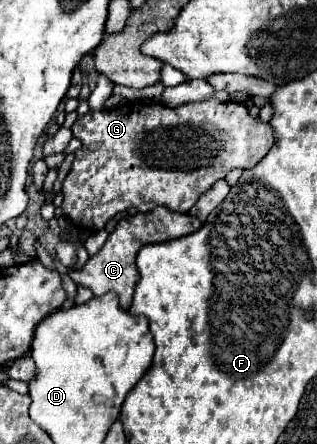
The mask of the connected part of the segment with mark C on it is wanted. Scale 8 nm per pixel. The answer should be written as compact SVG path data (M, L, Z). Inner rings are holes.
M161 205L147 211L147 213L135 213L135 215L125 217L117 223L115 231L107 237L101 251L97 255L89 257L89 261L85 263L85 267L81 271L71 271L68 275L77 285L89 287L93 291L93 295L97 295L97 297L105 295L109 291L117 293L121 309L127 311L131 301L133 301L135 281L139 279L139 273L137 273L137 267L135 267L137 251L143 245L149 245L149 243L159 243L159 241L171 241L171 239L185 237L193 231L197 231L199 227L201 227L199 219L195 219L191 215L185 215L185 213L175 213L175 211L171 211L167 207L161 207Z

